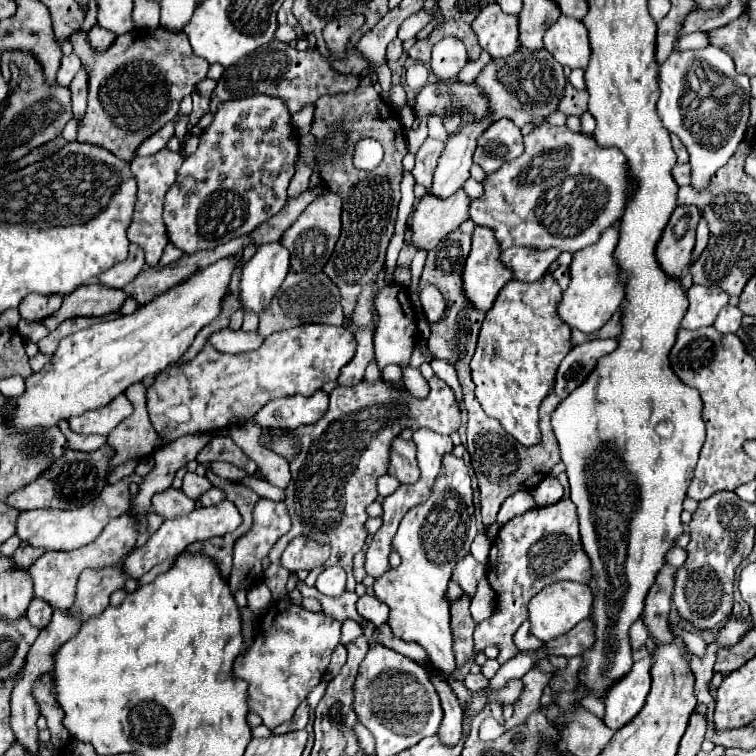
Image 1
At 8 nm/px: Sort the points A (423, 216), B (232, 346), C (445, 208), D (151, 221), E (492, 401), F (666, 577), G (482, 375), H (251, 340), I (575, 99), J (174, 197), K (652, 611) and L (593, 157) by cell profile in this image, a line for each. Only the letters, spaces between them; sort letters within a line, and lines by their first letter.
A C
B H
D
E G
F K
I
J
L

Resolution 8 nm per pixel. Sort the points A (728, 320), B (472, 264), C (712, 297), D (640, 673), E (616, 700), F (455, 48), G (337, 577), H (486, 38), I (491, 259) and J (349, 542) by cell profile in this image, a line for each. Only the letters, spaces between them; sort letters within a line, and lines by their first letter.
A
B I
C
D E
F
G
H
J

